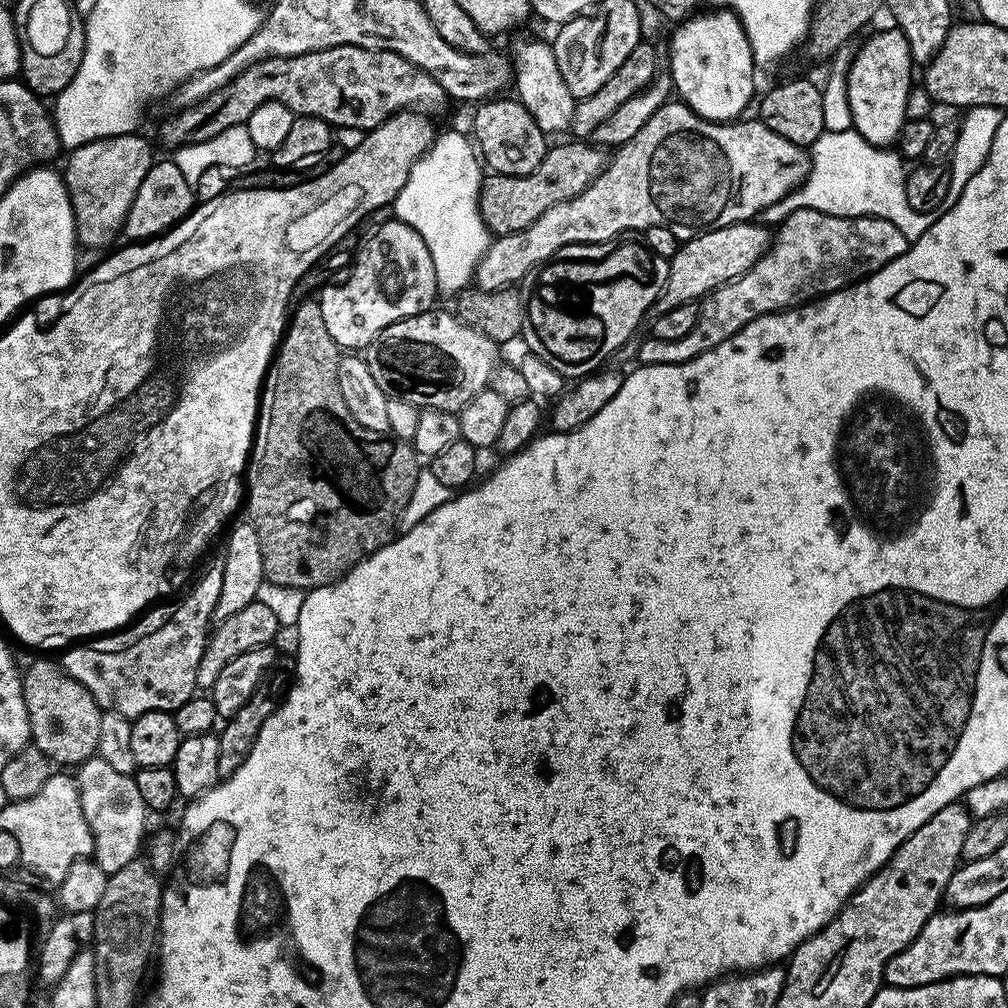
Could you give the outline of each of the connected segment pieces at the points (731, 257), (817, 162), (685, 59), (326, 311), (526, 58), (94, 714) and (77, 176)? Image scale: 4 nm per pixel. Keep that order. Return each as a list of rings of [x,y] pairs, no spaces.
[[[741,222],[683,241],[668,260],[668,281],[660,297],[652,303],[651,315],[666,314],[666,310],[674,310],[674,306],[682,306],[691,300],[699,301],[715,288],[746,274],[754,262],[768,253],[773,239],[773,233],[763,223]]]
[[[970,108],[963,113],[964,121],[959,121],[958,124],[960,137],[956,143],[956,150],[950,157],[950,190],[947,191],[946,198],[942,200],[942,205],[934,211],[914,210],[910,202],[907,201],[905,192],[907,171],[903,157],[893,149],[866,142],[855,129],[851,128],[846,131],[825,131],[815,140],[808,152],[809,171],[807,178],[795,191],[789,192],[779,202],[761,209],[761,221],[768,226],[778,226],[796,209],[814,209],[820,213],[834,214],[836,217],[882,217],[883,220],[893,222],[894,226],[897,226],[898,230],[906,235],[908,242],[912,243],[920,238],[946,210],[956,204],[958,198],[961,197],[962,182],[974,178],[974,174],[978,174],[978,170],[982,170],[982,166],[990,154],[994,134],[998,134],[1001,115],[1002,112],[999,108]]]
[[[727,10],[711,11],[693,14],[675,25],[676,33],[668,48],[667,67],[670,69],[675,95],[688,105],[691,112],[703,120],[735,122],[747,113],[744,111],[752,95],[753,100],[757,95],[758,65],[752,59],[752,47],[736,13]]]
[[[389,218],[368,241],[359,245],[355,253],[356,265],[352,273],[341,284],[329,282],[319,289],[318,299],[322,306],[322,319],[326,322],[326,330],[330,330],[330,338],[342,350],[363,350],[386,326],[398,322],[402,318],[417,316],[419,312],[429,311],[438,299],[436,291],[436,275],[434,274],[434,258],[430,258],[430,250],[426,250],[426,242],[422,242],[422,234],[400,220]]]
[[[524,40],[518,43],[514,54],[512,53],[512,65],[514,88],[516,84],[517,92],[515,95],[520,103],[526,106],[526,110],[529,110],[534,122],[538,123],[538,128],[548,136],[569,131],[577,100],[562,81],[551,43],[546,40]]]
[[[36,660],[22,672],[24,701],[28,725],[32,731],[30,740],[51,758],[53,765],[79,766],[97,755],[98,730],[102,727],[102,709],[98,702],[64,669],[63,663],[52,660]]]
[[[136,132],[122,134],[116,137],[104,137],[86,142],[82,146],[71,149],[67,153],[68,165],[62,168],[64,185],[72,203],[72,213],[76,223],[76,239],[88,248],[104,248],[116,235],[121,235],[124,221],[128,219],[128,211],[138,194],[138,186],[152,169],[154,157],[152,148]]]

